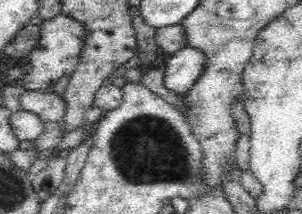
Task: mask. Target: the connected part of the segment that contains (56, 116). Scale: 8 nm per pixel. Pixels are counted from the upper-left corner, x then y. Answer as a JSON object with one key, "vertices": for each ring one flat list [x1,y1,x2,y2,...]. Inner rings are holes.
{"vertices":[[26,89,25,93,19,96,19,101,20,109,33,111,44,122,61,122,67,109,64,96,53,93,52,89]]}

